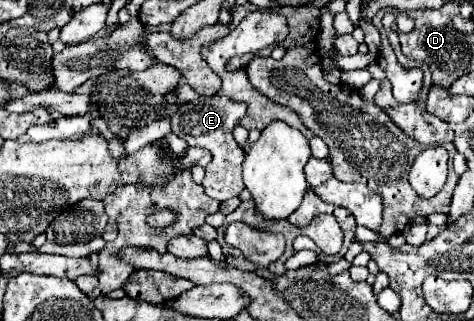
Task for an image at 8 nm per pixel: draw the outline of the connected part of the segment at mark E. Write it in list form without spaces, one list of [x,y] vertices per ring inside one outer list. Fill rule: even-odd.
[[[212,95],[212,97],[200,97],[198,101],[188,101],[182,103],[172,117],[172,131],[186,139],[190,147],[204,147],[212,153],[212,161],[206,167],[206,177],[202,181],[202,187],[208,197],[216,201],[228,201],[232,197],[238,197],[240,191],[244,189],[242,183],[242,161],[244,161],[244,151],[240,145],[234,141],[234,127],[240,123],[240,119],[246,113],[246,105],[242,101],[232,101],[232,97],[224,95]]]

